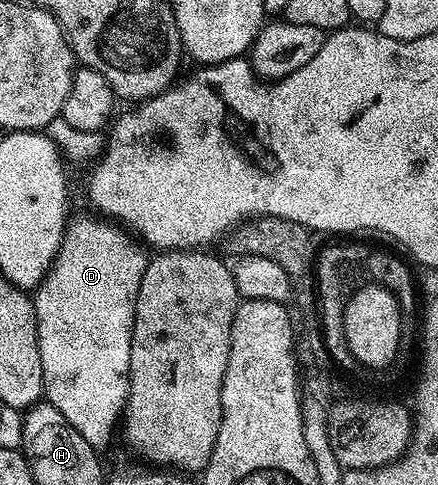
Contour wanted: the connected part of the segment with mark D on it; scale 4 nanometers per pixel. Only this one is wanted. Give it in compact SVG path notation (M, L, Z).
M75 218L66 225L53 265L36 287L32 299L47 401L62 413L63 420L79 432L87 444L102 448L113 438L113 424L116 420L118 423L129 393L135 300L139 296L147 254L120 225L109 220L96 222L93 218Z

